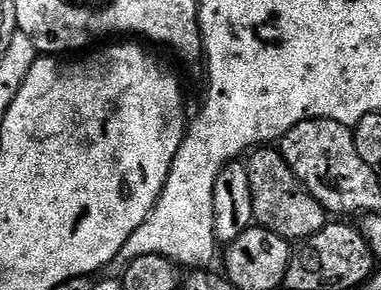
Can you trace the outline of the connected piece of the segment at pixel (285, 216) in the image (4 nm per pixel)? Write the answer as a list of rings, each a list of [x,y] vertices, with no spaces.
[[[258,148],[246,162],[248,184],[252,184],[252,208],[257,225],[287,240],[310,238],[328,225],[328,211],[311,196],[284,160],[281,149]]]

